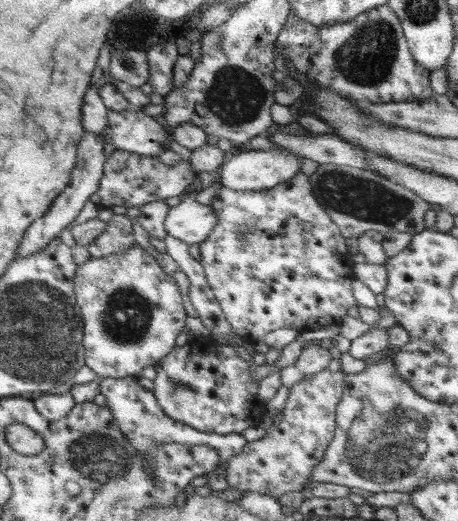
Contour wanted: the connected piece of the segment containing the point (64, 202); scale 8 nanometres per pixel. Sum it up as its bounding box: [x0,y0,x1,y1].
[17,134,108,258]

